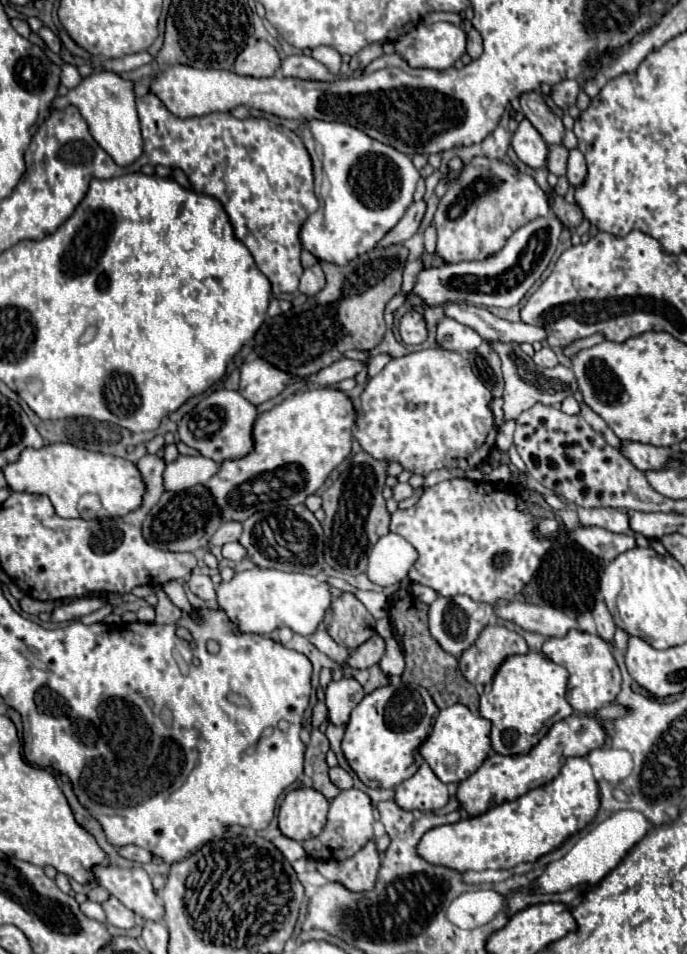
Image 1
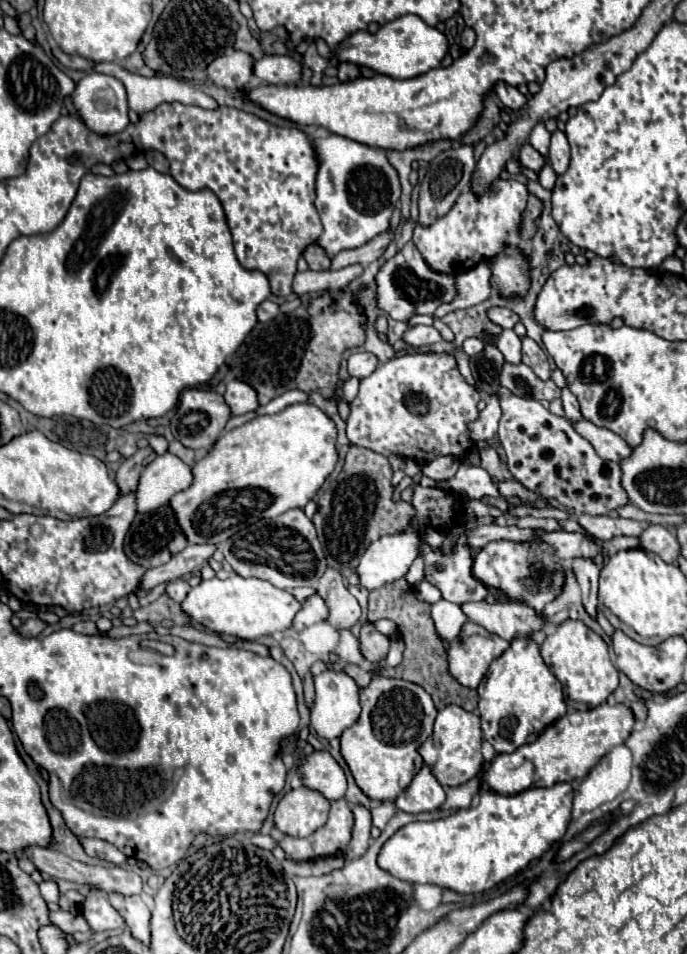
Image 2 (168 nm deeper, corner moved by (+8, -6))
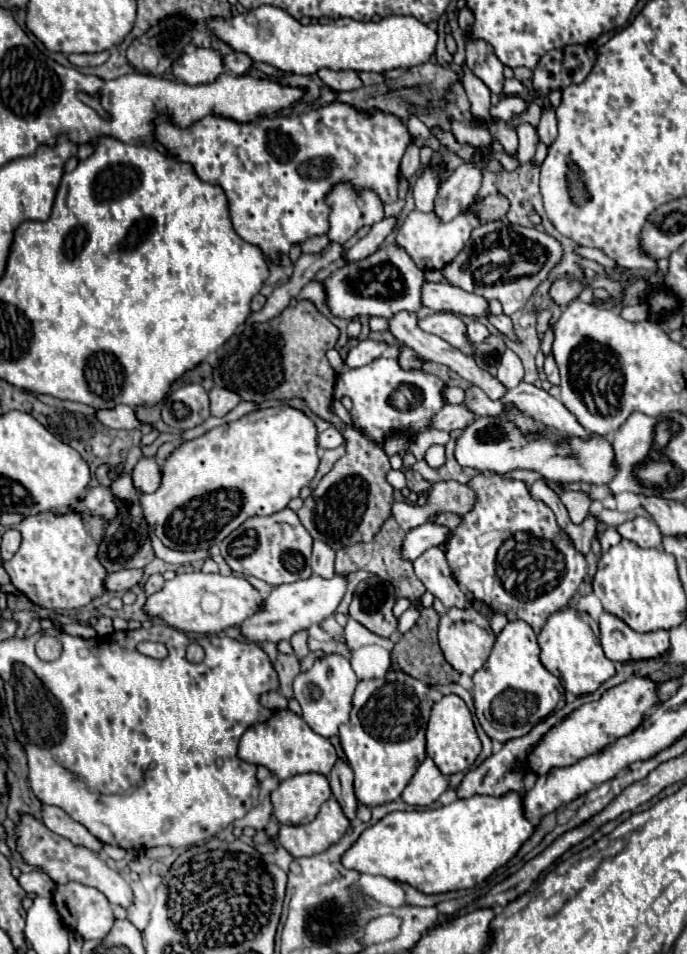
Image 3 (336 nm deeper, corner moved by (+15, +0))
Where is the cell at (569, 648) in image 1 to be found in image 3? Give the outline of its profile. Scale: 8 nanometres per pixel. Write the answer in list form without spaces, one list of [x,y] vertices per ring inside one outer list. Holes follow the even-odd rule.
[[[566,607],[548,617],[546,625],[538,633],[538,645],[542,649],[540,653],[542,665],[550,673],[554,673],[560,679],[566,693],[574,697],[594,693],[604,681],[608,681],[616,673],[614,663],[608,661],[602,651],[599,635],[598,622],[589,614],[582,613],[574,607]]]

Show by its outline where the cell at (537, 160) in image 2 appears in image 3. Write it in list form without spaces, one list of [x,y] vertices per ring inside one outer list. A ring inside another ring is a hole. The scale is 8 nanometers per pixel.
[[[490,123],[490,133],[494,133],[494,137],[502,143],[504,151],[510,155],[510,157],[516,157],[518,155],[518,137],[516,137],[516,131],[506,127],[504,123]]]

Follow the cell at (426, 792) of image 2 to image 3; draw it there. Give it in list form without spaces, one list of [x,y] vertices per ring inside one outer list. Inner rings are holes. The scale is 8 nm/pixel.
[[[426,757],[420,763],[420,767],[416,769],[416,773],[410,779],[410,783],[406,785],[406,789],[402,791],[402,801],[408,805],[426,807],[426,805],[432,805],[434,801],[438,801],[438,797],[446,789],[448,789],[448,781],[438,771],[434,761],[430,757]]]

